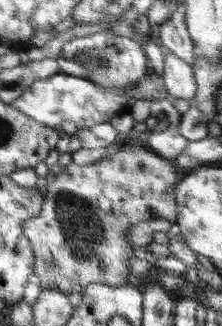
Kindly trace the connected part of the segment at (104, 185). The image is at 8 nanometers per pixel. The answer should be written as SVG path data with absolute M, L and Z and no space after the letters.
M130 146L121 148L121 150L108 157L93 164L79 166L71 163L65 166L52 184L48 185L48 190L44 198L43 205L41 206L40 214L37 217L25 220L22 225L23 235L29 240L31 248L34 252L35 262L33 265L34 274L40 279L42 289L56 289L69 296L72 295L72 284L80 284L82 288L87 287L89 284L107 284L107 285L126 285L128 284L128 275L130 268L128 259L132 257L133 249L136 246L125 237L126 231L132 228L133 224L139 222L146 222L149 220L166 218L175 222L177 220L177 203L175 200L175 191L178 182L184 176L184 171L180 170L178 166L174 166L171 160L158 157L150 150L142 149L138 146Z

